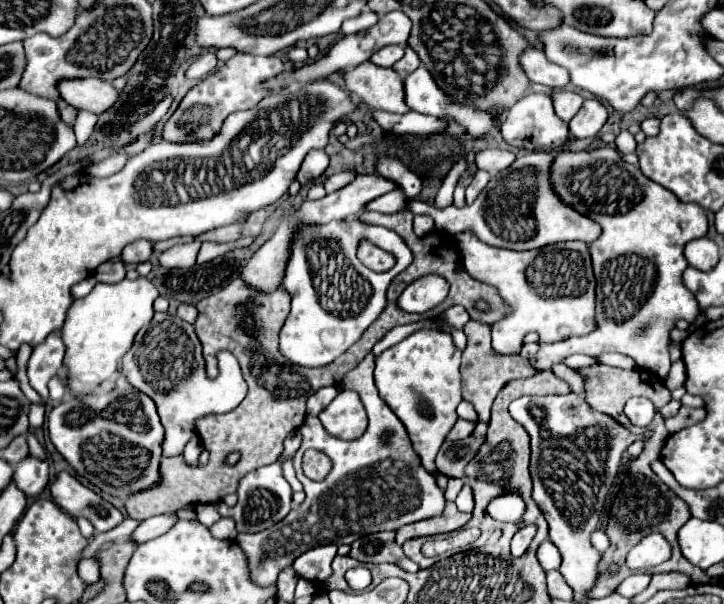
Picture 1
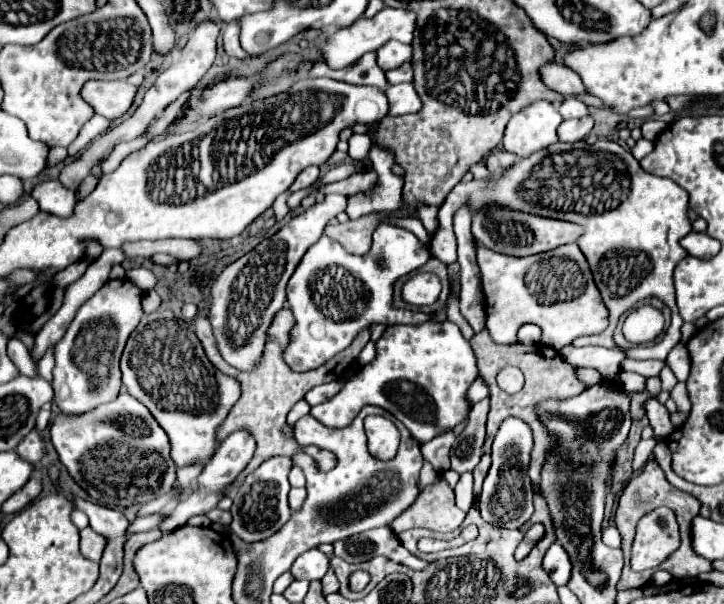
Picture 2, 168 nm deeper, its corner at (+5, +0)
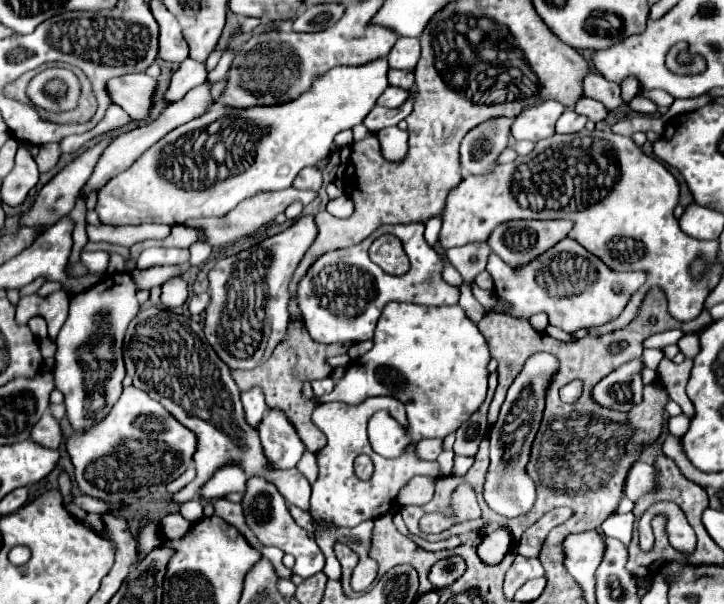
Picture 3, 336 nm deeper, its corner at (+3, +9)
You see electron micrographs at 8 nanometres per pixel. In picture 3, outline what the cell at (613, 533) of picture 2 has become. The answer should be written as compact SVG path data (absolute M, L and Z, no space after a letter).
M610 514L604 522L602 522L602 532L610 538L622 540L624 544L630 544L632 540L632 522L634 522L634 514Z

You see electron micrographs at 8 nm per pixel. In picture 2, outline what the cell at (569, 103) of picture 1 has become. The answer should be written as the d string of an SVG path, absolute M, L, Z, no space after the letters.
M568 97L568 99L564 99L564 103L560 103L558 113L560 113L564 119L580 119L580 117L588 115L588 107L586 107L582 101Z

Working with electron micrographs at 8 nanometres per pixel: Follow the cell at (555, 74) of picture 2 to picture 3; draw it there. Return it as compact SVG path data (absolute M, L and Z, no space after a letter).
M592 72L584 78L584 92L588 98L602 102L608 110L616 110L618 106L624 104L622 96L620 96L620 86L616 82L606 80L604 76L600 76L596 72Z

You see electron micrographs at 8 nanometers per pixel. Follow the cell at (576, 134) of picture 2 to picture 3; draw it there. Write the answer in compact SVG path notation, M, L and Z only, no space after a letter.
M566 110L566 112L558 118L558 122L556 122L556 132L558 132L558 134L574 134L574 132L580 132L580 130L584 128L586 120L588 120L586 116L576 114L574 110Z

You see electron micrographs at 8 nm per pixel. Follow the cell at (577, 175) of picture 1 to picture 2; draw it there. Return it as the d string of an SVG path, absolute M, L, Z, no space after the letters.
M598 139L592 145L584 141L558 141L552 147L520 159L504 173L490 175L482 181L474 179L470 183L458 183L448 193L444 205L438 211L440 231L430 243L432 255L446 265L456 261L452 215L464 203L468 203L472 211L480 209L482 205L506 205L510 209L564 219L584 227L584 235L578 239L578 247L590 263L594 283L604 299L604 305L608 307L610 325L600 335L574 339L574 347L600 345L606 349L620 349L612 339L614 327L624 311L646 297L658 297L664 301L664 305L670 307L672 325L660 343L654 347L624 349L626 357L664 361L670 349L680 341L682 317L678 315L674 301L672 271L686 257L686 251L680 247L680 239L692 231L692 223L688 219L688 193L670 179L642 171L632 153L616 141Z

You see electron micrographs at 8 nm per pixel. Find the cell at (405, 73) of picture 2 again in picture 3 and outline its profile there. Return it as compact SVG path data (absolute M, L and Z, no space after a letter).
M390 70L388 80L390 80L390 86L398 86L404 90L412 90L414 86L414 74L408 70Z

